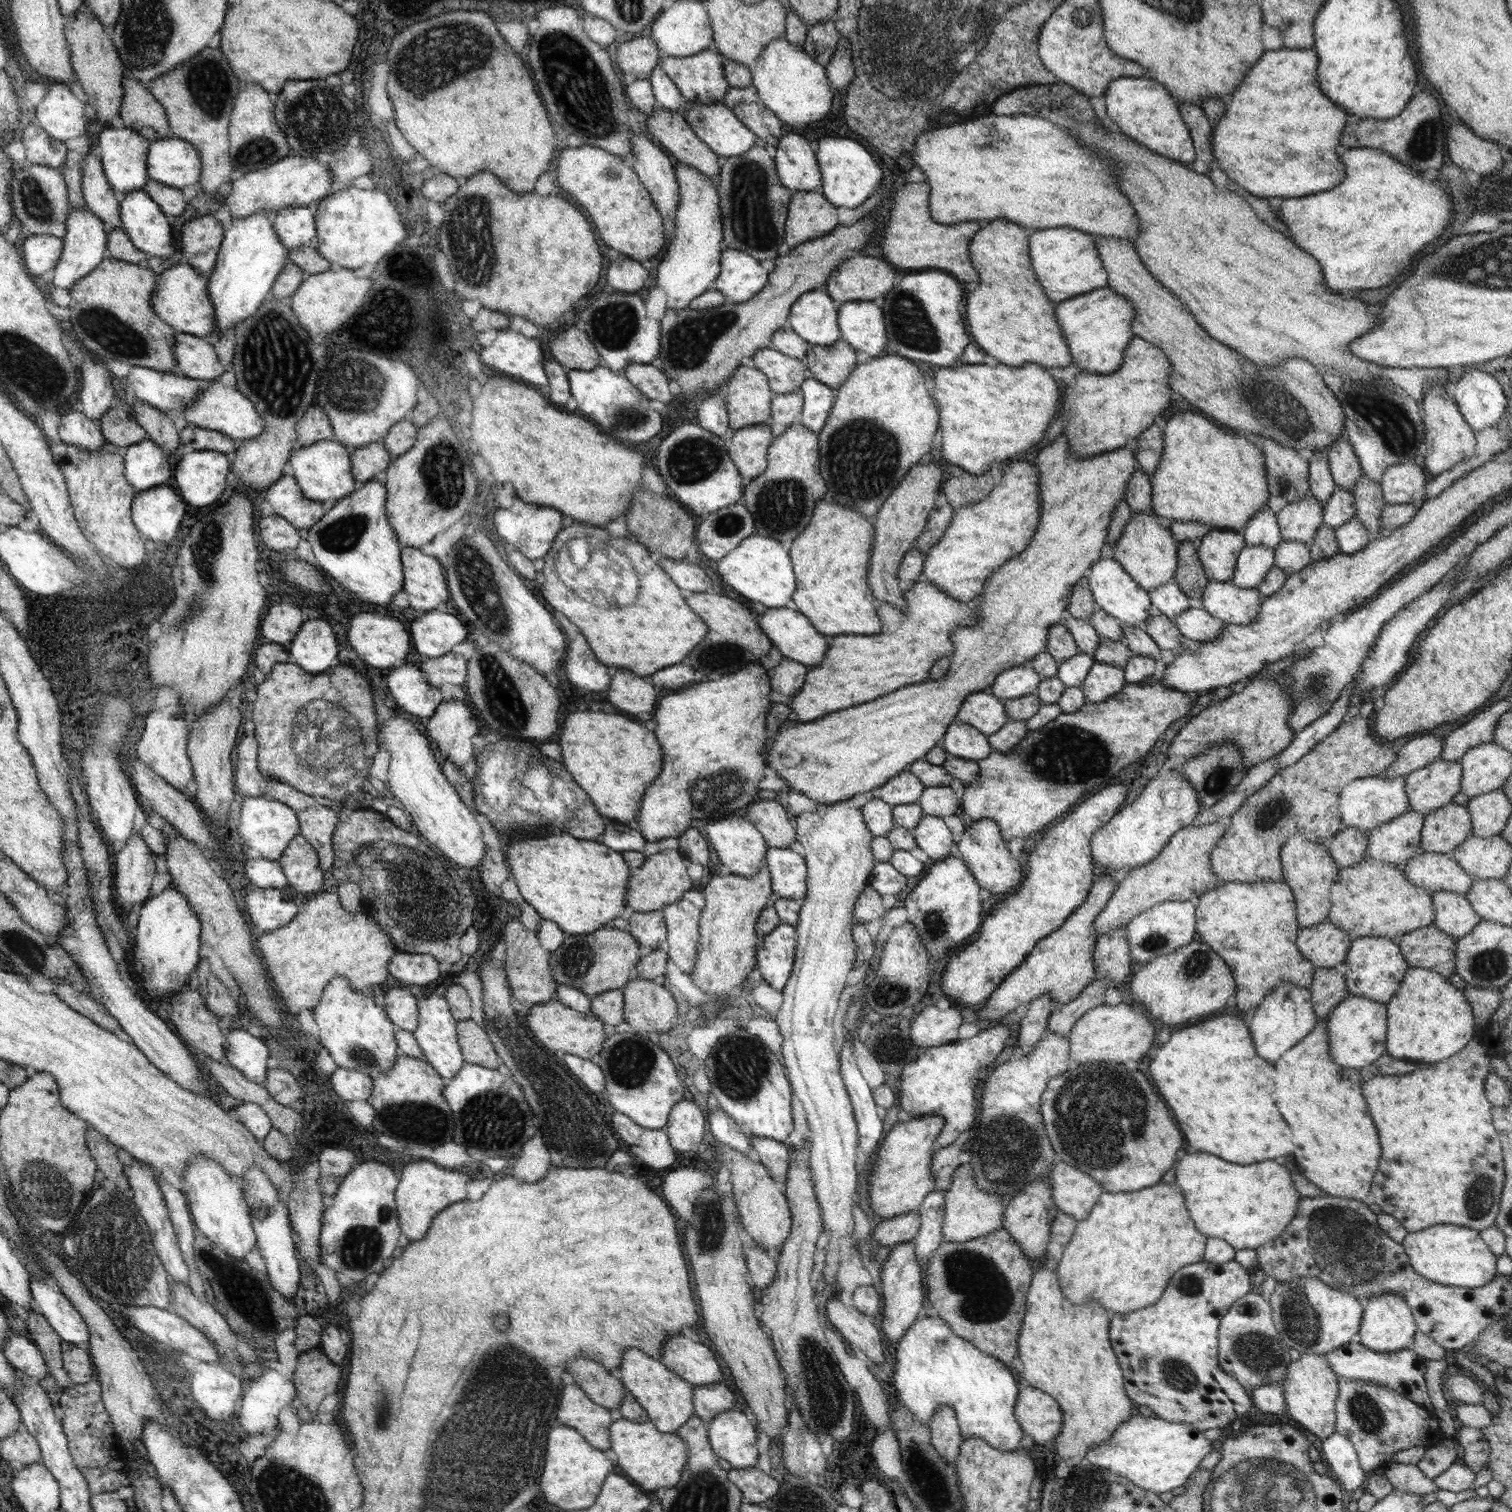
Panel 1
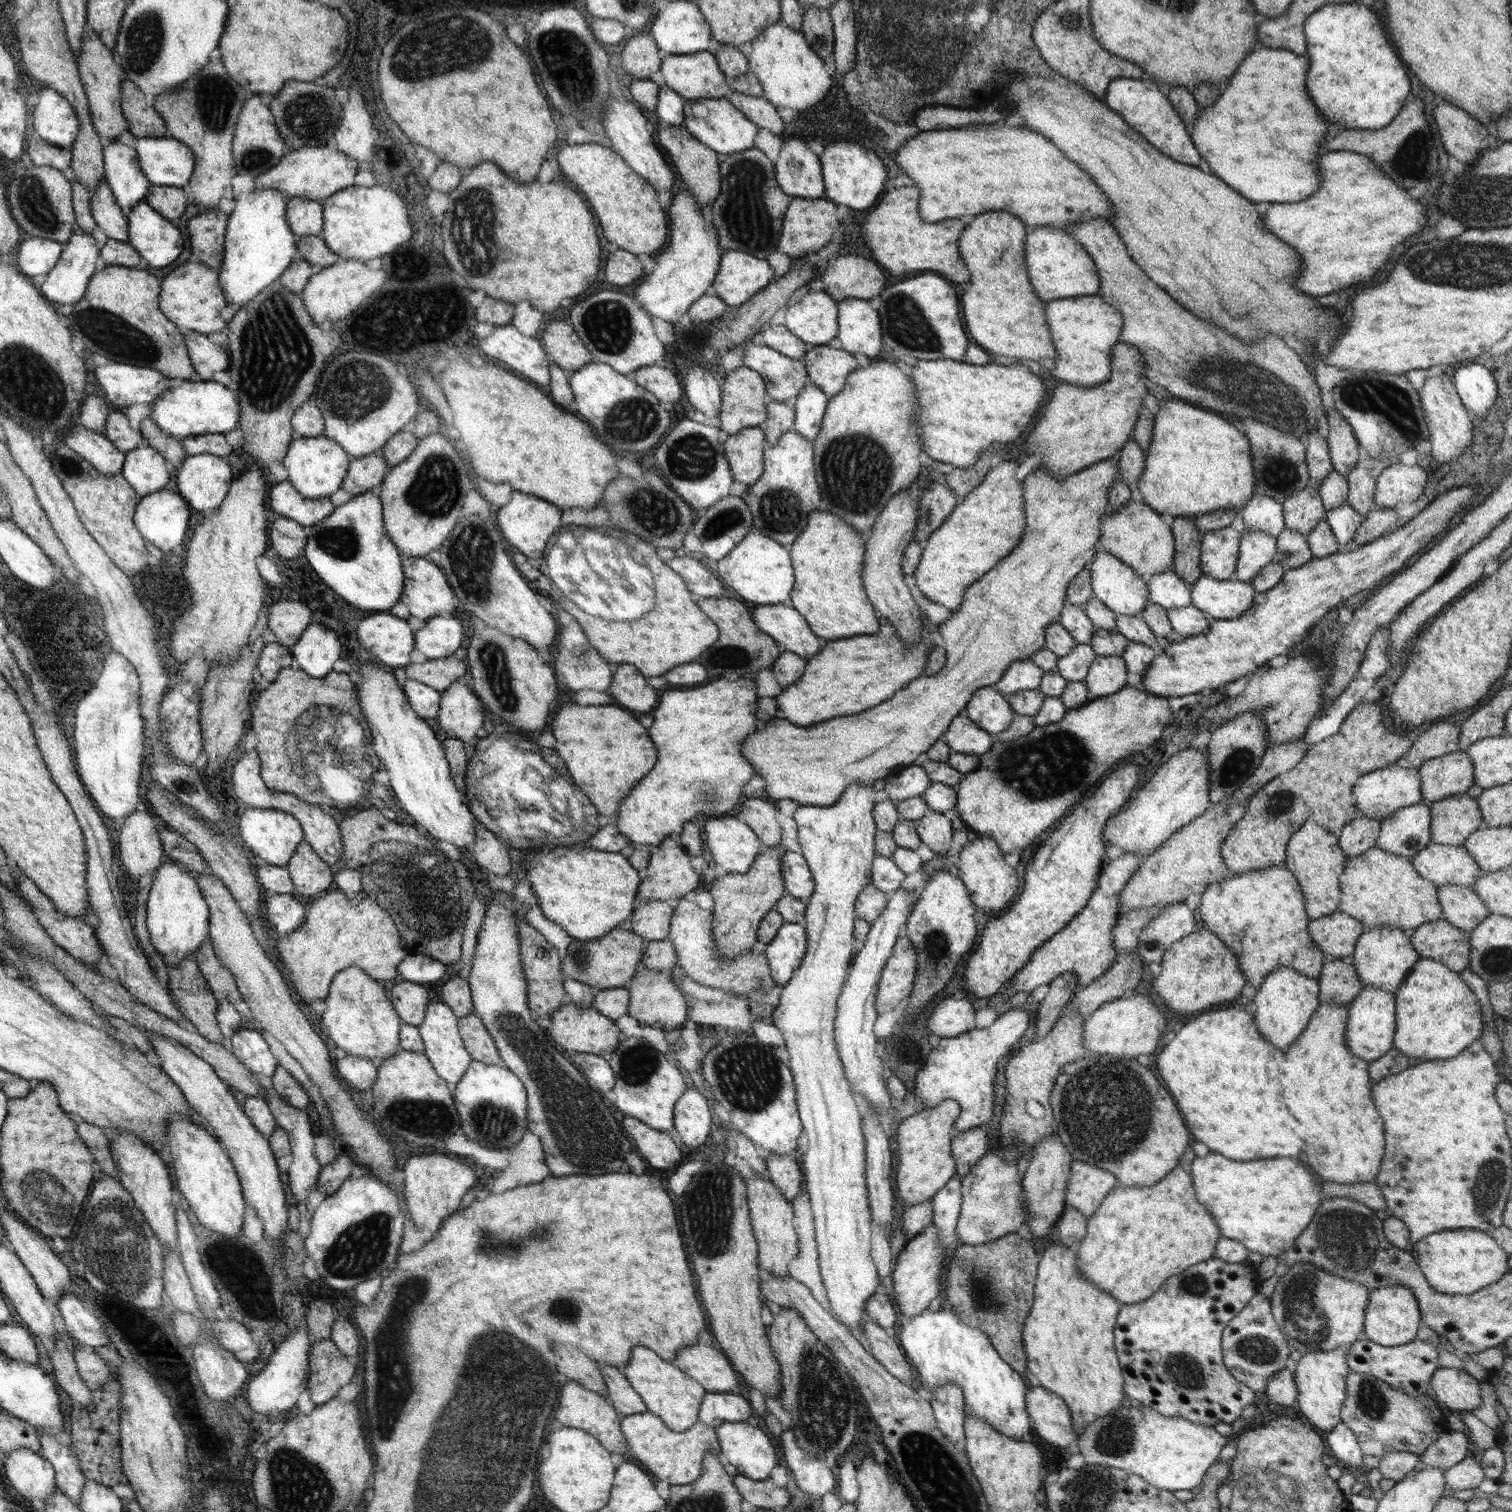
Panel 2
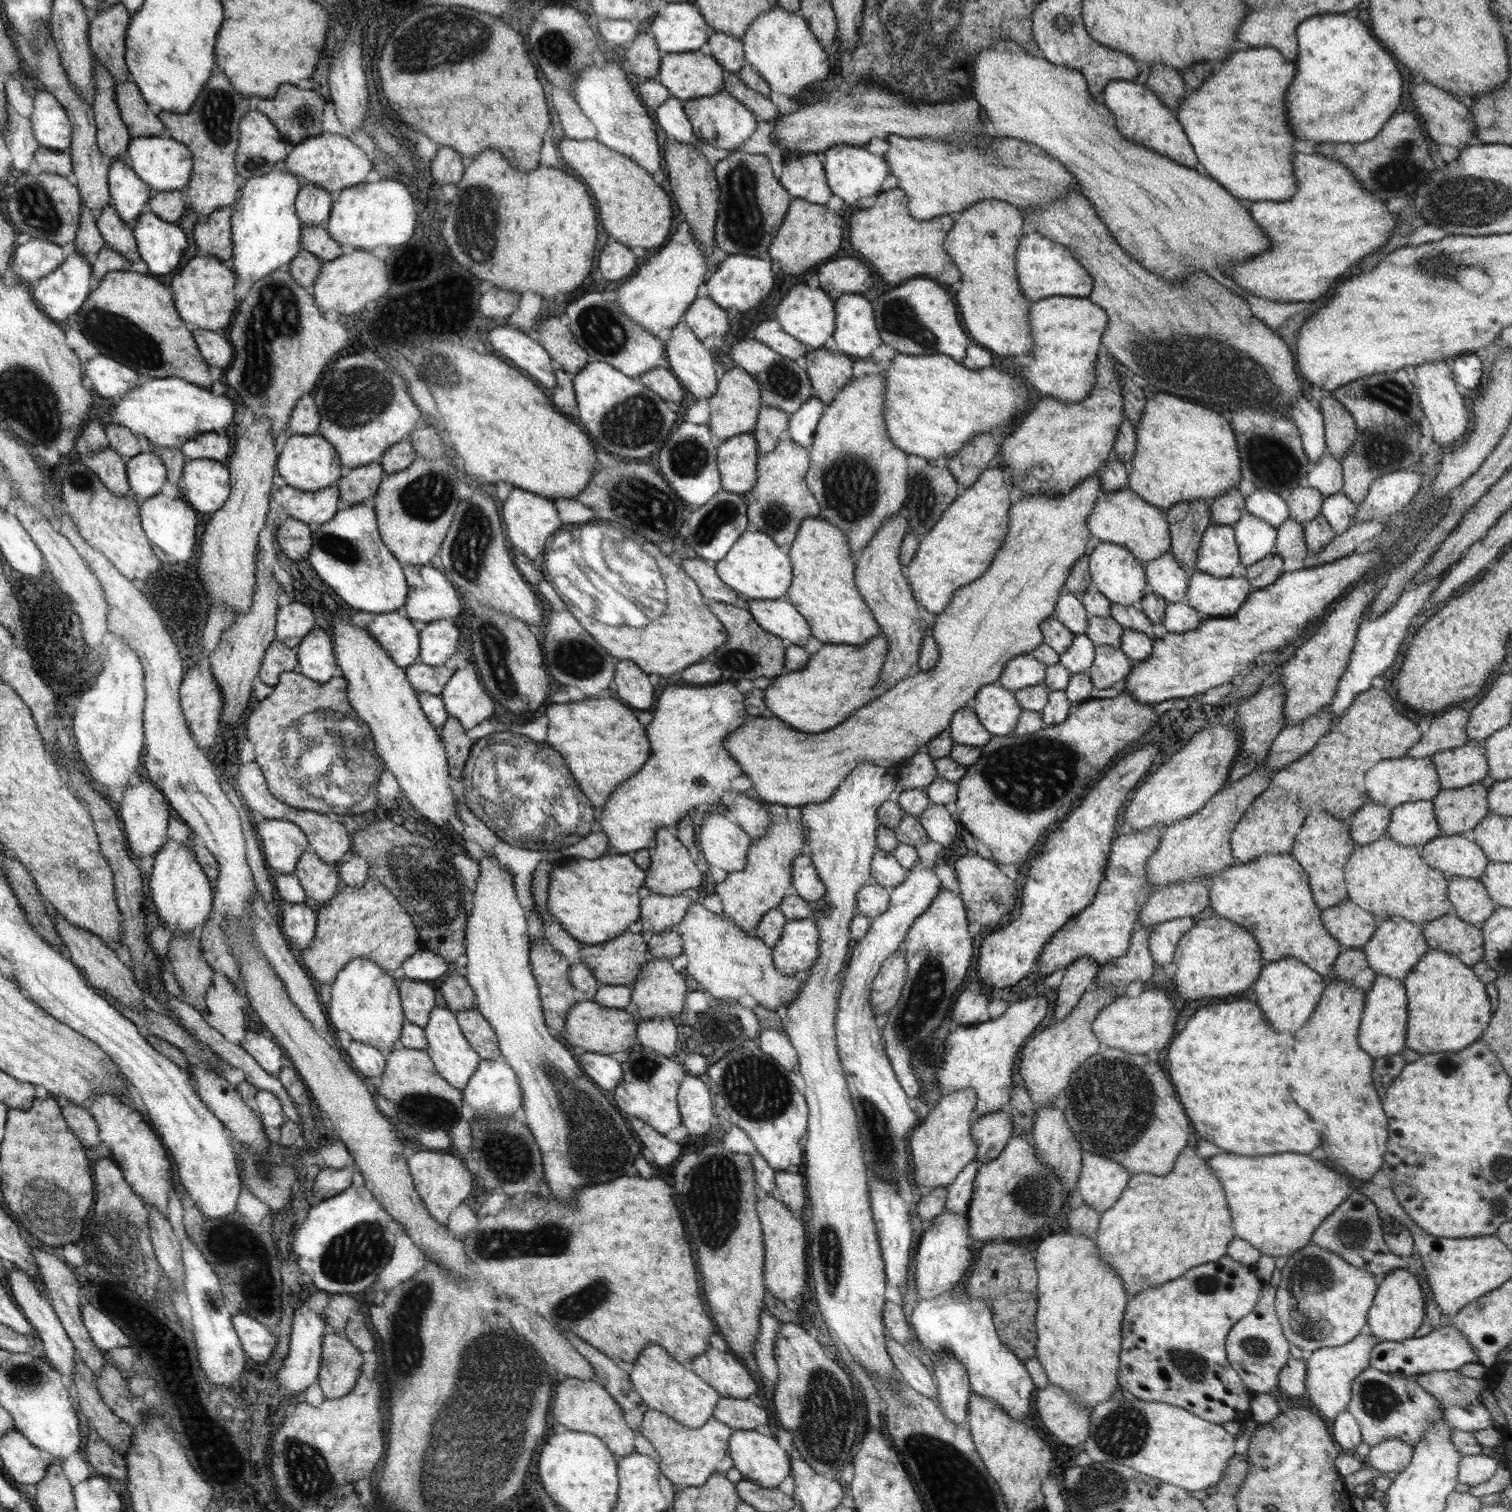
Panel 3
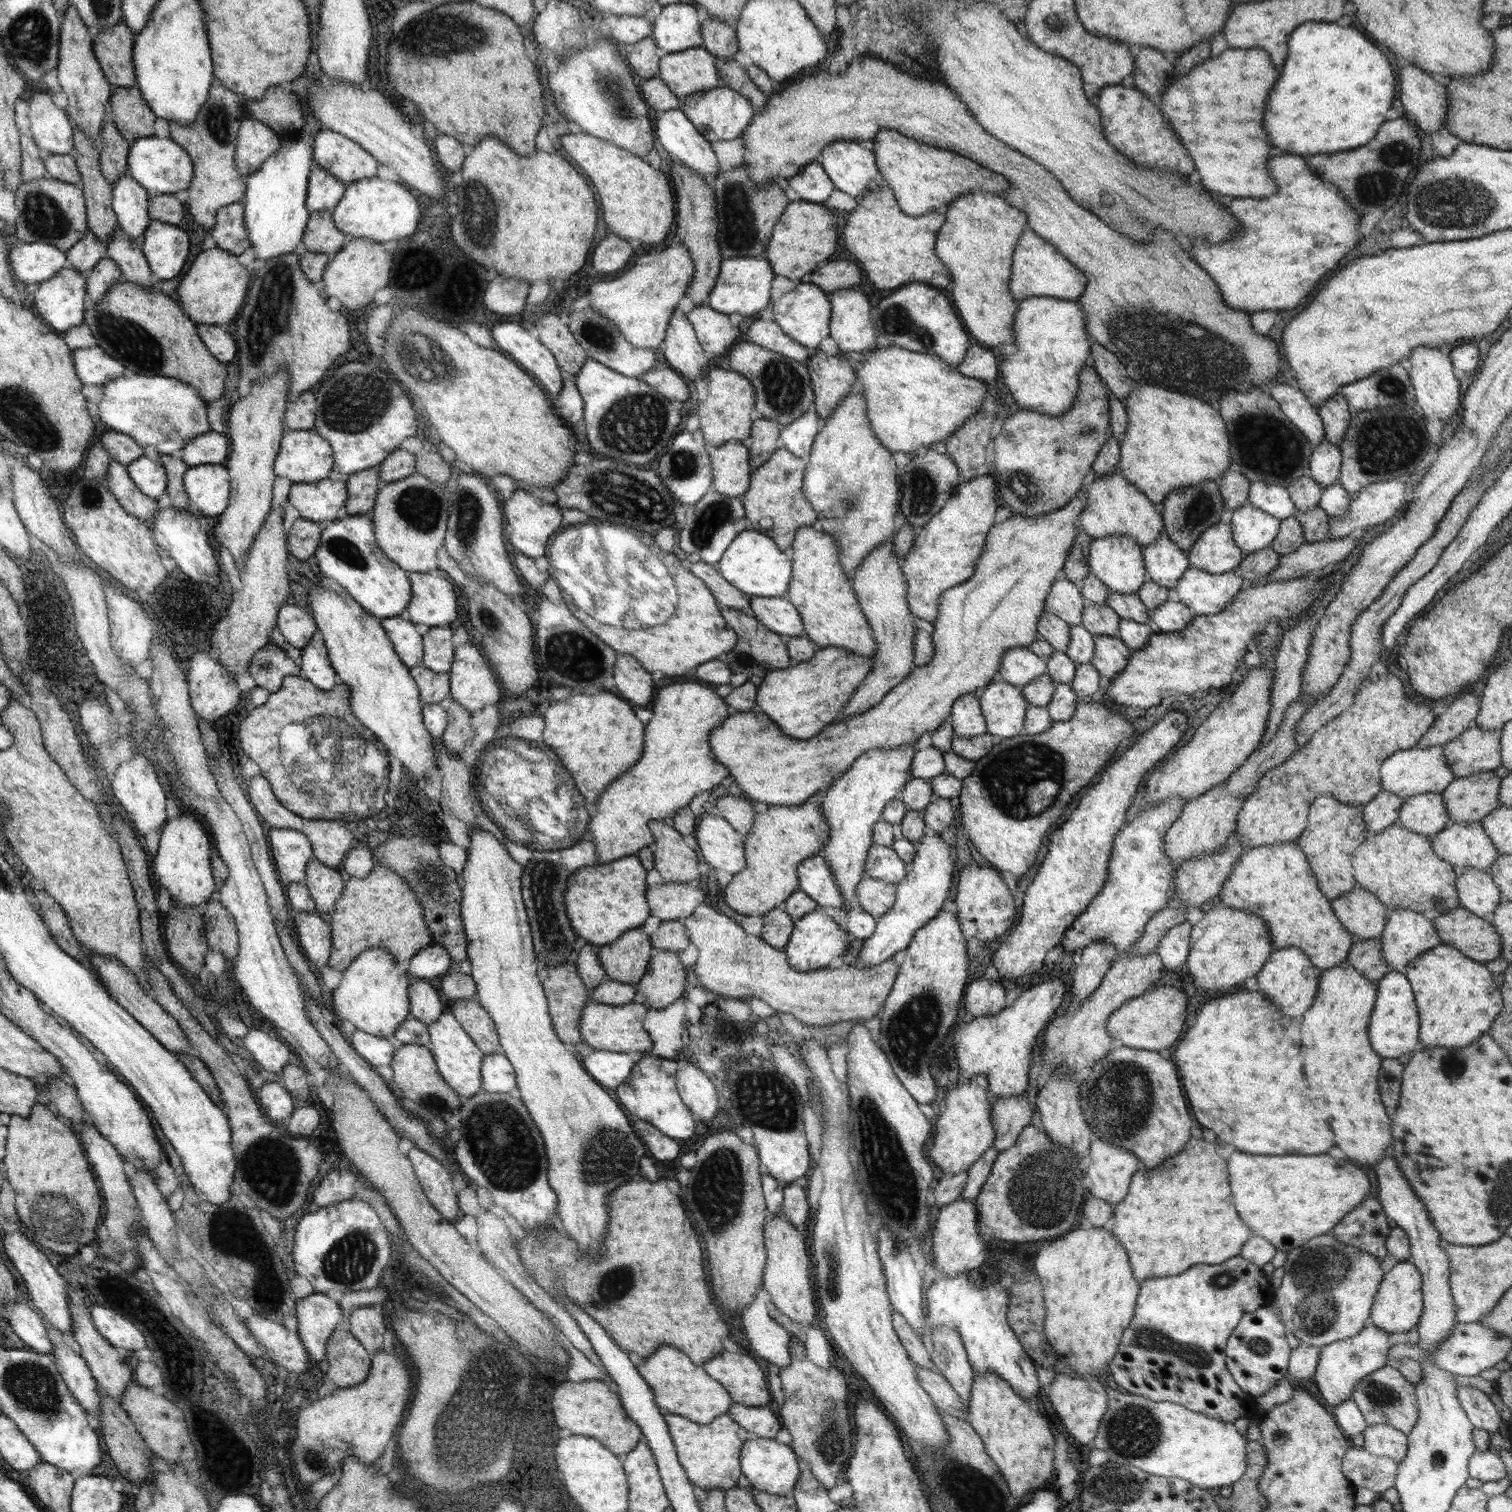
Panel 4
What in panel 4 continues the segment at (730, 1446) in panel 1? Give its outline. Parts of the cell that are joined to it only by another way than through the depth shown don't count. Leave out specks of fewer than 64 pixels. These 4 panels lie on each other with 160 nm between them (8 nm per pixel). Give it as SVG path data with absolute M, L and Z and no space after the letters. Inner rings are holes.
M751 1436L741 1451L741 1464L744 1476L750 1481L750 1486L775 1495L792 1497L795 1487L799 1484L800 1468L796 1454L790 1446L778 1444L776 1440Z

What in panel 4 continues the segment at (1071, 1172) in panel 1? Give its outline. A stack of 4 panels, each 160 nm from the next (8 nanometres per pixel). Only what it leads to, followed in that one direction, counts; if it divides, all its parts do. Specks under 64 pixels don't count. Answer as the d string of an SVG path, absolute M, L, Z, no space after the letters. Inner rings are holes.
M1100 1138L1091 1142L1088 1154L1080 1160L1080 1163L1088 1182L1086 1185L1089 1189L1089 1196L1100 1198L1112 1206L1118 1205L1127 1196L1132 1175L1144 1169L1144 1164L1131 1152L1115 1144L1108 1144Z

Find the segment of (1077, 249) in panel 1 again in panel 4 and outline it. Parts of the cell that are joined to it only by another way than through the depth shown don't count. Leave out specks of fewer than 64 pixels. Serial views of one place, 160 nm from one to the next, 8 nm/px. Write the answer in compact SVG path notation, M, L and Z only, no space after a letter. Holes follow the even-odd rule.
M1025 228L1013 252L1010 292L1017 301L1028 297L1052 297L1078 301L1086 288L1085 274L1076 268L1052 244L1045 242L1032 229Z

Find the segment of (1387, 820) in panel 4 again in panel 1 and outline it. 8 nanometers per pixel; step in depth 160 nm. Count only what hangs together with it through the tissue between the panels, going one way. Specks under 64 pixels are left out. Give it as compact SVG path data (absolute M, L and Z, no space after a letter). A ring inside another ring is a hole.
M1344 826L1326 839L1323 845L1328 849L1332 860L1341 868L1356 866L1364 860L1368 844L1368 830Z

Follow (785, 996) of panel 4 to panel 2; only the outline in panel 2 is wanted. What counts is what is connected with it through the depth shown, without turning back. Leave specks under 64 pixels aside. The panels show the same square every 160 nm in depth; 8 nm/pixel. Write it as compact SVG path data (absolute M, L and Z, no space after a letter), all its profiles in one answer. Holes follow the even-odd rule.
M679 899L674 903L675 914L671 918L671 930L669 940L675 946L677 961L686 970L686 974L702 984L702 986L710 986L710 988L722 988L723 990L731 990L740 997L750 996L760 990L768 990L772 986L776 986L774 977L771 974L770 964L767 962L767 956L762 952L753 952L744 954L736 959L724 959L720 955L719 944L715 938L715 920L714 915L708 910L702 910L694 901ZM899 938L894 953L879 978L879 990L875 998L879 1014L894 1010L915 990L918 968L918 952L915 945L910 938Z

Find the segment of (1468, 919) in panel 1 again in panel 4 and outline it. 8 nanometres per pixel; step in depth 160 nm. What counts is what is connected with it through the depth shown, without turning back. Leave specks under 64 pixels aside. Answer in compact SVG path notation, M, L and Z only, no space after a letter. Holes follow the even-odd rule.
M1471 866L1456 870L1456 873L1455 885L1459 906L1491 923L1496 907L1504 900L1492 875L1488 871Z

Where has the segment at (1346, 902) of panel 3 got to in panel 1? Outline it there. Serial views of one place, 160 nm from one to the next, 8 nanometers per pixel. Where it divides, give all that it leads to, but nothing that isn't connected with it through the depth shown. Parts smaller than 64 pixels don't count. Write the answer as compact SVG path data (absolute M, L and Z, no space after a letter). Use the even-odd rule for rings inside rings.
M1322 922L1299 930L1296 947L1315 968L1341 968L1352 937L1332 923Z

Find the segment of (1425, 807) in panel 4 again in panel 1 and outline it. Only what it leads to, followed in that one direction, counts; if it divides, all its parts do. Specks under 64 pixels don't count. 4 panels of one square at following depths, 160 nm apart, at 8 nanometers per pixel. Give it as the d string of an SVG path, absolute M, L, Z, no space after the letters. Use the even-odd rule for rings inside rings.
M1408 809L1404 814L1376 826L1369 831L1366 855L1374 860L1388 864L1407 863L1412 857L1422 854L1421 828L1423 827L1424 815Z

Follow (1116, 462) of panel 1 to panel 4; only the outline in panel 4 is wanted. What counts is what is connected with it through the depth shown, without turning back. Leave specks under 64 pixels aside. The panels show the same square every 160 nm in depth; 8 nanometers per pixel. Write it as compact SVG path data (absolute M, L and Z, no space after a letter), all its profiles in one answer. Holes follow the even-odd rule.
M1076 496L1067 506L1042 516L1010 516L1007 520L995 524L987 534L984 552L976 563L974 576L964 582L960 588L954 586L946 590L939 600L939 616L933 622L935 629L932 638L935 641L936 654L924 666L912 670L906 681L896 685L882 702L866 713L857 714L828 726L824 734L818 734L810 740L798 740L784 734L772 720L762 722L754 712L738 712L732 718L722 722L712 730L710 743L716 750L716 758L732 770L732 776L740 788L748 794L748 799L756 805L767 802L774 806L798 806L817 796L835 784L856 760L869 750L887 750L911 746L926 739L926 736L939 729L951 716L953 702L965 694L983 689L997 678L1000 663L1005 652L1012 648L1028 647L1040 638L1037 632L1039 618L1044 613L1044 601L1049 590L1056 582L1056 574L1063 570L1070 549L1079 528L1077 523L1084 511L1084 496Z

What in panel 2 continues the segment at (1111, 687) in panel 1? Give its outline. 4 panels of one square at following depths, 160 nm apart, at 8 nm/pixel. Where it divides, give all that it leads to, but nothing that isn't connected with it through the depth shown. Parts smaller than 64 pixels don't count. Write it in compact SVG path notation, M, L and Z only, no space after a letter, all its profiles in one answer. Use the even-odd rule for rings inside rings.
M1096 655L1083 681L1093 698L1107 697L1127 686L1126 673L1122 657Z

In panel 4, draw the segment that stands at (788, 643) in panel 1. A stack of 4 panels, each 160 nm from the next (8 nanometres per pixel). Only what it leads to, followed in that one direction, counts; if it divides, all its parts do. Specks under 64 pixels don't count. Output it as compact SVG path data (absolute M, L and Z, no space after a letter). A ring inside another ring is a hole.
M751 596L750 606L755 617L768 630L776 631L784 639L807 636L803 617L788 598Z

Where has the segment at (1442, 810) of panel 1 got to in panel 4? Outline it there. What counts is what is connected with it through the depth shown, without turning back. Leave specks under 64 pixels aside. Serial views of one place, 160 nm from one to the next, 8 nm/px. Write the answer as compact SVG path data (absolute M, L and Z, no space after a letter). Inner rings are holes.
M1494 770L1454 779L1442 792L1448 816L1452 822L1481 822L1481 820L1501 806L1499 801L1501 778Z

